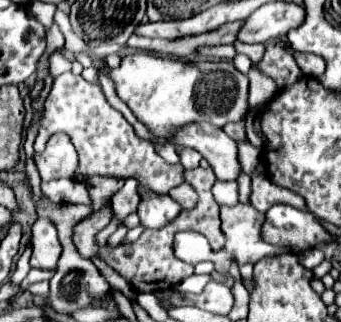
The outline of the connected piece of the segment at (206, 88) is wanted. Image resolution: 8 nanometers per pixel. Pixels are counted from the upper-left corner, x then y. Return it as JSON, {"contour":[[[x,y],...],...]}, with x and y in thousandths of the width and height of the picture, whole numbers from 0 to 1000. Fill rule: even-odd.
{"contour":[[[196,78],[179,96],[191,109],[191,152],[255,171],[273,189],[273,208],[337,258],[349,307],[378,326],[390,357],[466,425],[496,432],[501,401],[519,401],[543,382],[613,376],[630,394],[654,394],[660,382],[707,376],[724,357],[730,252],[724,233],[701,227],[677,189],[537,202],[531,189],[496,189],[437,165],[390,165],[361,177],[349,208],[320,214]]]}

